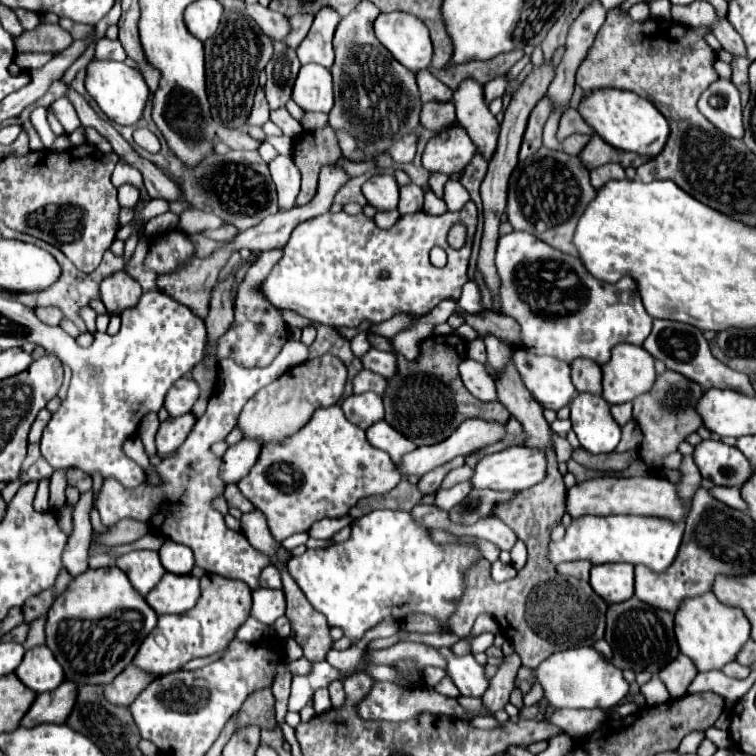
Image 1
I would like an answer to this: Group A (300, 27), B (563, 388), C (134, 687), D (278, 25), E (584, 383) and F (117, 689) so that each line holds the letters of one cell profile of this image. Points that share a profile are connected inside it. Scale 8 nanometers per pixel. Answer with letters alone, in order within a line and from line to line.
A
B
C F
D
E

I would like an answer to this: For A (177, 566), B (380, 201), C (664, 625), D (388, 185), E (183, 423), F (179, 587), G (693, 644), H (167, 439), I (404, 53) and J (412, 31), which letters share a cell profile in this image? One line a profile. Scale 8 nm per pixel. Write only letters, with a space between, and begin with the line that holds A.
A
B D
C
E H
F
G
I J

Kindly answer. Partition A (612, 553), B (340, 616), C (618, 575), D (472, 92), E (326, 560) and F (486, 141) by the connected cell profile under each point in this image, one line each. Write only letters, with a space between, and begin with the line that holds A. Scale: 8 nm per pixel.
A
B E
C
D F

